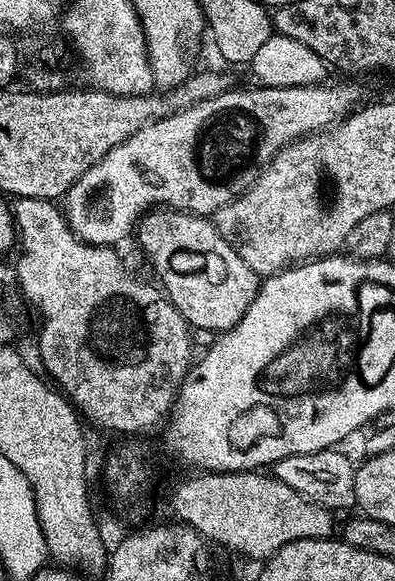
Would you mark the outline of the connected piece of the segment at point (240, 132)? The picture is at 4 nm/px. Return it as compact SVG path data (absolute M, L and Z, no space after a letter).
M320 83L301 86L275 86L257 89L230 88L215 99L179 109L167 117L151 122L131 139L119 143L95 167L70 187L63 198L65 220L80 241L89 245L120 246L125 236L136 230L140 220L154 207L180 209L194 215L213 215L255 183L269 160L290 141L320 133L349 116L362 104L361 89L357 85L329 85Z

